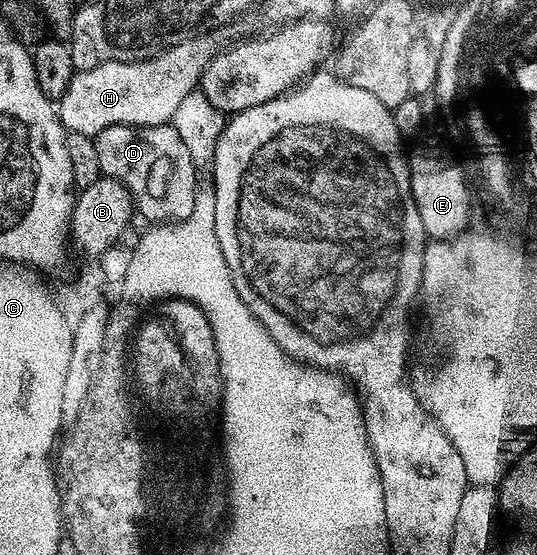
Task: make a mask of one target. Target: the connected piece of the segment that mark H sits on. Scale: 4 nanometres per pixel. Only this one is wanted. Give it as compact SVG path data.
M202 36L199 40L186 38L175 48L162 52L159 56L136 60L108 61L98 64L92 69L79 71L73 78L65 95L57 105L58 118L62 121L67 133L82 132L85 136L97 136L100 130L117 124L145 126L148 124L165 124L173 121L176 106L184 102L184 98L199 87L202 72L209 67L220 46L210 36Z

